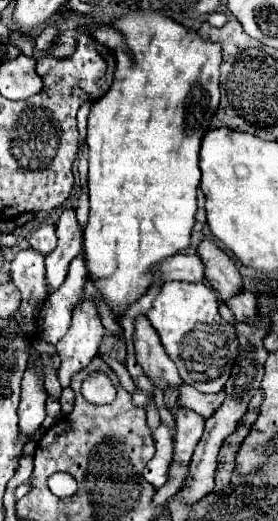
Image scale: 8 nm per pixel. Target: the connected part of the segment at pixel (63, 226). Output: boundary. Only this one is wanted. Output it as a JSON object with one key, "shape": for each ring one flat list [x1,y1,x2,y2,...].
{"shape":[[68,208,60,214,56,224,58,228,58,246,46,256,46,280,48,284,58,290,68,274,68,264,80,254,82,246,82,228,76,220,76,210]]}

